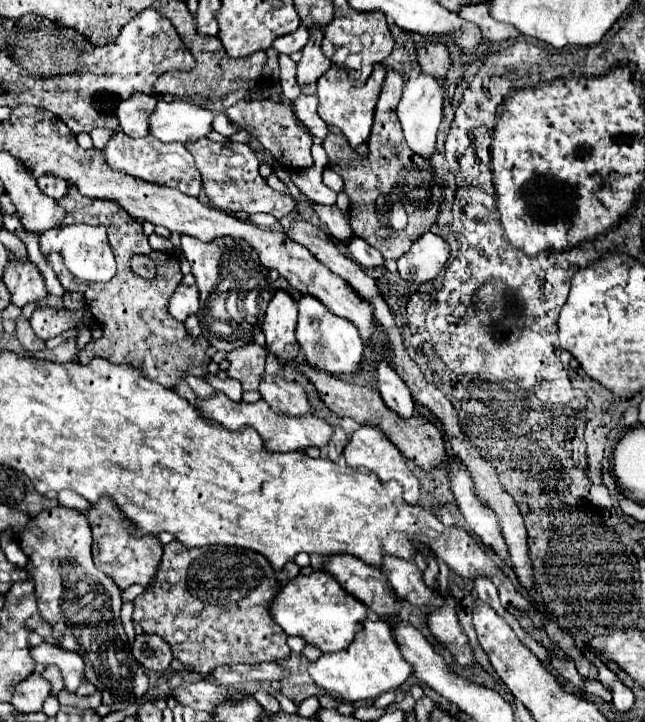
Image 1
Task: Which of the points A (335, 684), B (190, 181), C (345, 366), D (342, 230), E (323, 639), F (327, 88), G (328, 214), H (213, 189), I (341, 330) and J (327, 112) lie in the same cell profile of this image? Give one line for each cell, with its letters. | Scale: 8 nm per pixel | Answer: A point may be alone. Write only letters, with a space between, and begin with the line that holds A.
A
B
C I
D G
E
F J
H

